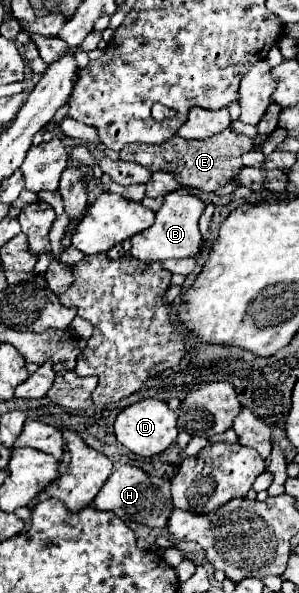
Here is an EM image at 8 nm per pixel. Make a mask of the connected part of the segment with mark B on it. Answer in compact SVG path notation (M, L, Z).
M179 188L163 198L163 206L155 214L155 222L151 228L135 234L131 238L131 256L153 262L153 260L167 260L167 258L191 258L197 256L203 238L199 232L199 216L203 214L205 204L201 198L189 194L185 188Z

